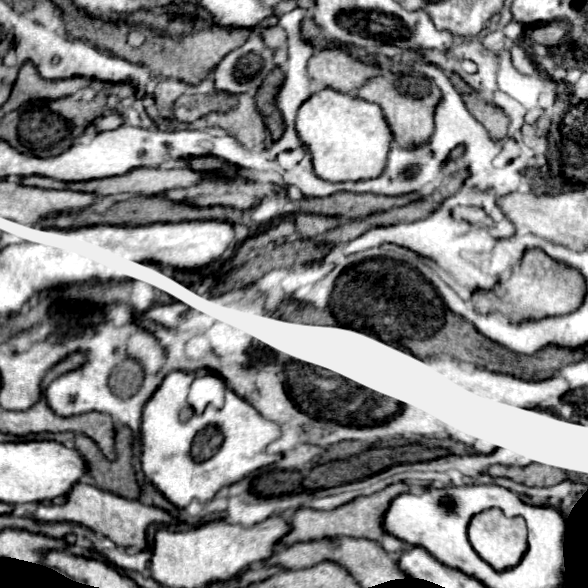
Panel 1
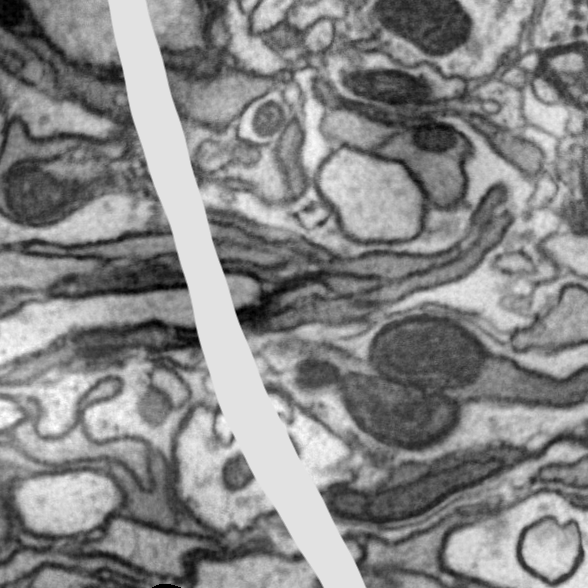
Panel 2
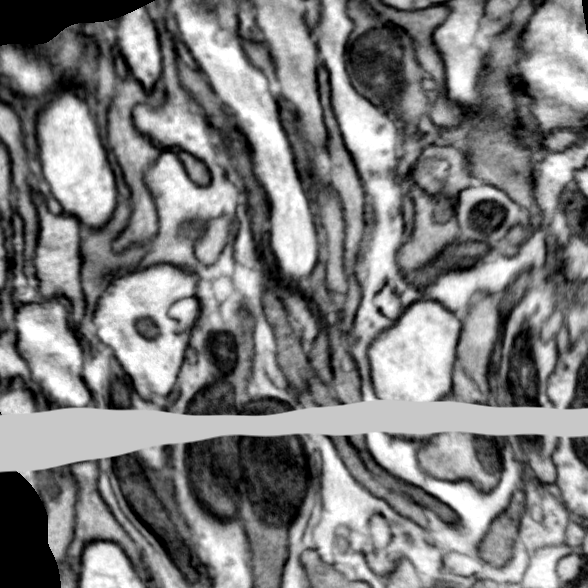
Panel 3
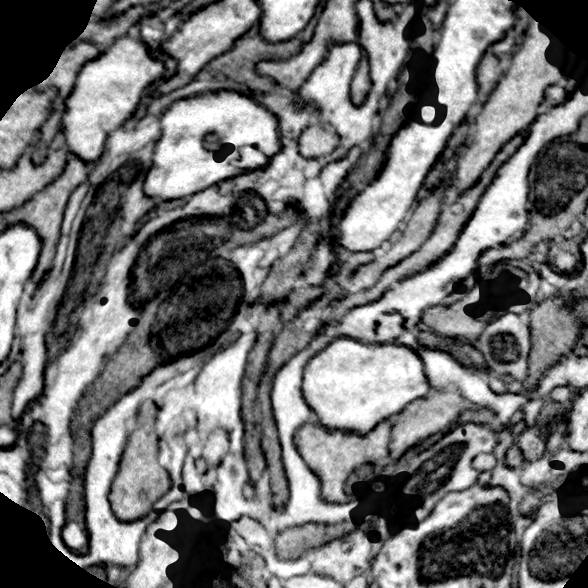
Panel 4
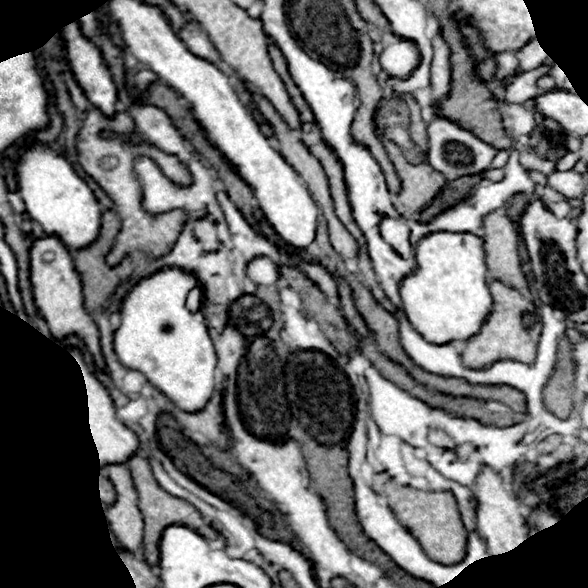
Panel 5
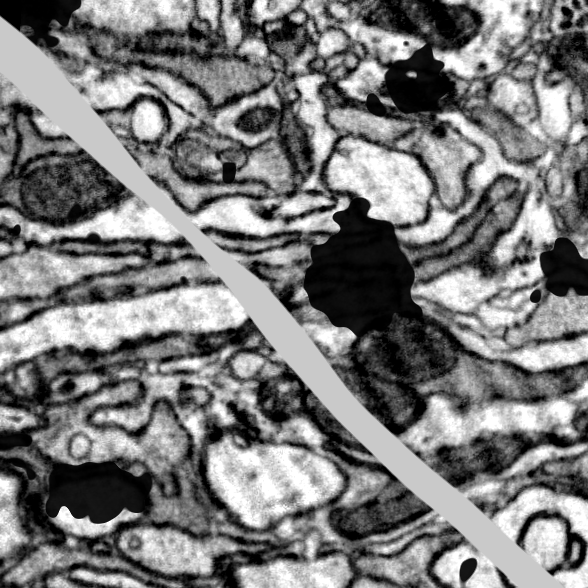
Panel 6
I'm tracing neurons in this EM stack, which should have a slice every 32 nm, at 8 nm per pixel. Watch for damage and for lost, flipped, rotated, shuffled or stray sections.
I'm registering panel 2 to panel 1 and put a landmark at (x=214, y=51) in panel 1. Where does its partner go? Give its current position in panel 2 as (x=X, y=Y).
(x=238, y=98)

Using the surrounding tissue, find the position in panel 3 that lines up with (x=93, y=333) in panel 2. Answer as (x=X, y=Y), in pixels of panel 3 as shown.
(x=249, y=143)

